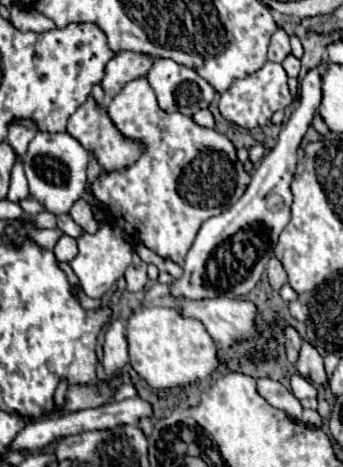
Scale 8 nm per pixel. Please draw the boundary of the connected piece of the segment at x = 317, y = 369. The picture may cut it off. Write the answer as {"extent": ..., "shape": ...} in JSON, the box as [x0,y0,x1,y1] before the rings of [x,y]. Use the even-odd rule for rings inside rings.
{"extent":[295,342,327,384],"shape":[[[309,342],[301,344],[301,352],[299,352],[299,358],[295,362],[295,368],[303,378],[307,378],[315,384],[327,384],[327,376],[323,370],[323,358]]]}

